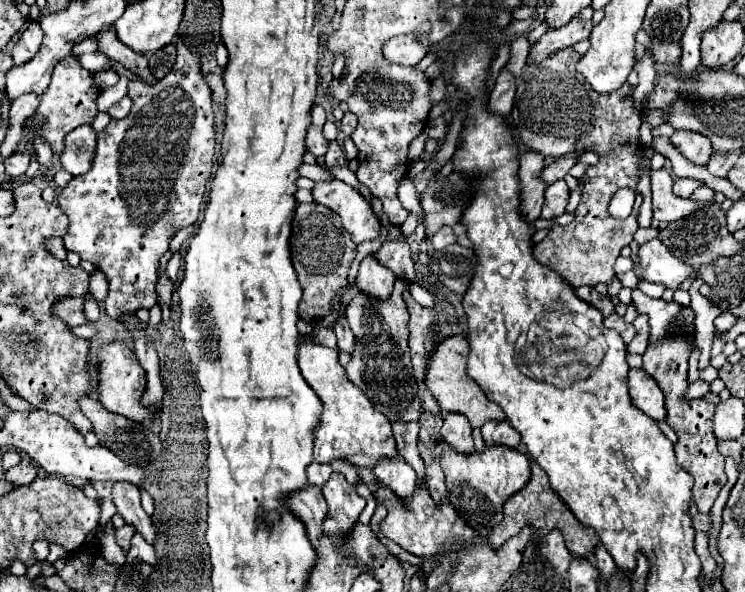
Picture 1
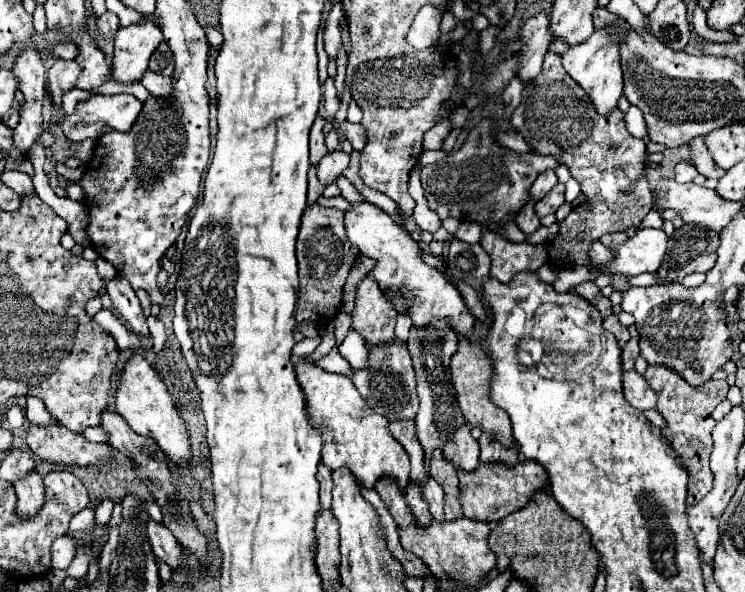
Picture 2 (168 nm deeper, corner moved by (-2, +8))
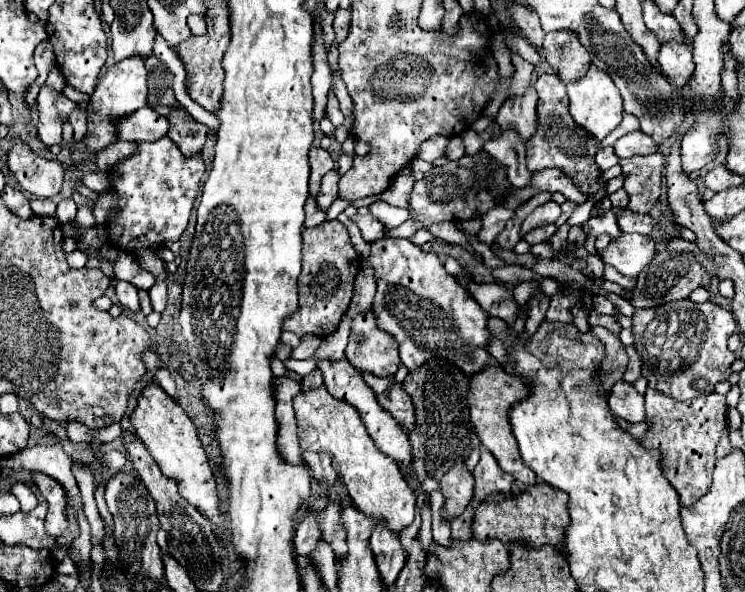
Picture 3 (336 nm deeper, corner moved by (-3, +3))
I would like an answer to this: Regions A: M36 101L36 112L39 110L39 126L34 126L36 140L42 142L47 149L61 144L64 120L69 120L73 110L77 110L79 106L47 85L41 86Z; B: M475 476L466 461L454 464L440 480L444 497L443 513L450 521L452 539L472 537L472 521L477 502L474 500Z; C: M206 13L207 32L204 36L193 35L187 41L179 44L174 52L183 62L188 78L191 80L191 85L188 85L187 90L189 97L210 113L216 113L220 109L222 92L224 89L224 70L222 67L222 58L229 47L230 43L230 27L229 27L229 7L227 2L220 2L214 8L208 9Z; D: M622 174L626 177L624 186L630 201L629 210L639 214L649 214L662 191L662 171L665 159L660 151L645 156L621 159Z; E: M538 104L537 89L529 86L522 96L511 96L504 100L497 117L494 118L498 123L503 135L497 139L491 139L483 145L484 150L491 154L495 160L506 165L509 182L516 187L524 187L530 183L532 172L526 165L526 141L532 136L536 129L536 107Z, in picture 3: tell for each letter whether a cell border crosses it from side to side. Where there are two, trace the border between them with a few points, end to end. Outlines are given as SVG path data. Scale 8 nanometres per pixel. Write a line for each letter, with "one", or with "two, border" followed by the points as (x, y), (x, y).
A: one
B: two, border (473, 500), (462, 511), (450, 521)
C: one
D: one
E: two, border (503, 131), (507, 128), (512, 128), (525, 141)

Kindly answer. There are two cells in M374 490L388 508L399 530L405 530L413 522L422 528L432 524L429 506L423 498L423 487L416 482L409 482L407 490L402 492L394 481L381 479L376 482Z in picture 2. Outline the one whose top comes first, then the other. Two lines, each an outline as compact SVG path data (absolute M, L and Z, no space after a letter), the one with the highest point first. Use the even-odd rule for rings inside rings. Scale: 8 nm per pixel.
M390 479L378 480L374 490L377 491L383 504L388 508L388 512L392 515L399 530L405 530L407 527L410 527L410 524L413 523L413 516L408 505L406 505L405 492L400 491L398 486L395 486L394 481Z
M409 482L405 490L406 505L413 516L413 522L419 527L426 528L432 524L433 518L426 499L423 498L423 487L416 482Z

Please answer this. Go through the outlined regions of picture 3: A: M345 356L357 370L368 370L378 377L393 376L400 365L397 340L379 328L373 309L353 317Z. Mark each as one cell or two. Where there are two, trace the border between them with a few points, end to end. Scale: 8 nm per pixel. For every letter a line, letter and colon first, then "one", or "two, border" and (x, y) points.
A: one

